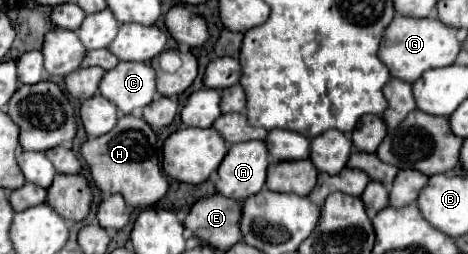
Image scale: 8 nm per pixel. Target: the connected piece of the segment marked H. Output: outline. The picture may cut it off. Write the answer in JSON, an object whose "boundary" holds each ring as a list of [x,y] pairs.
{"boundary":[[[134,115],[120,117],[118,125],[110,133],[88,139],[82,145],[80,153],[88,163],[92,179],[102,189],[102,193],[120,193],[130,207],[150,207],[158,203],[168,191],[168,179],[160,169],[158,137],[144,119],[138,119]]]}

